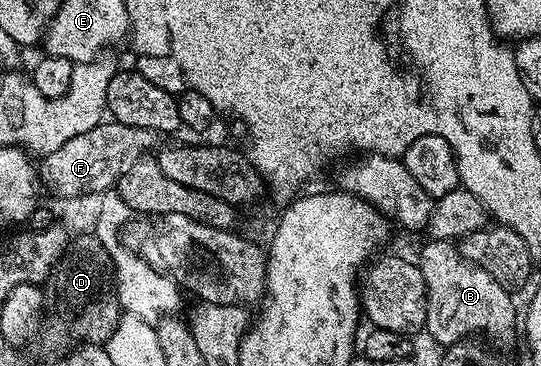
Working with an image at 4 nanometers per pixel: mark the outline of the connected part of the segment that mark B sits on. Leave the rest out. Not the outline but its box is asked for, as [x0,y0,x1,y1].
[419,239,519,347]

